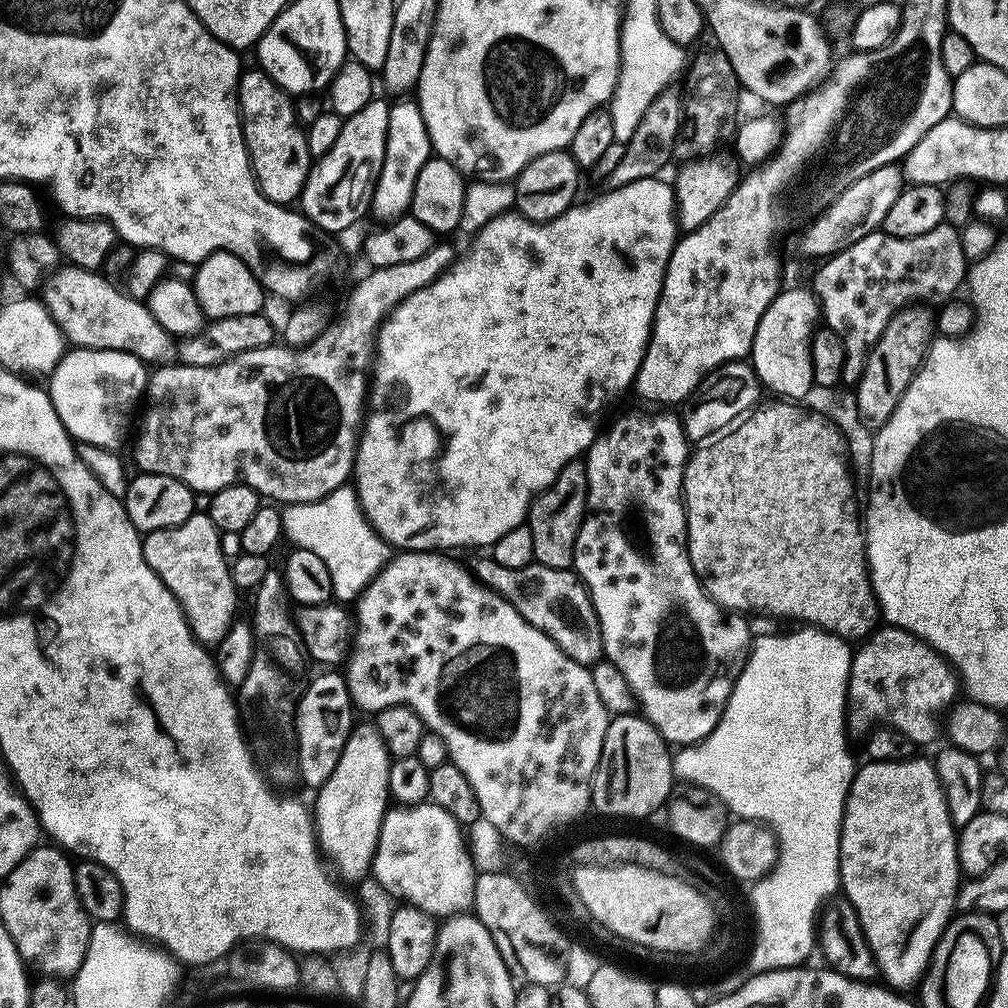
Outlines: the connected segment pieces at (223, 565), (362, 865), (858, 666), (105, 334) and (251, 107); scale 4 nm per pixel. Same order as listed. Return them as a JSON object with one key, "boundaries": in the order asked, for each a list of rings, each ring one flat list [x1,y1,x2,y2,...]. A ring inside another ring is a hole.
{"boundaries":[[[194,514,173,528,147,533,143,537,144,560,174,594,196,639,205,646,216,646,231,625,238,589,232,585,229,561,224,561,220,545,222,533,207,514]],[[357,723,348,733,348,741,340,751,338,762,330,774,330,778,319,785,314,807,314,823,318,833,319,845,332,858,338,867,348,876,368,876,372,858,376,854,376,842,380,833,380,826,384,820,384,813,390,807,390,793,388,791,388,765,390,753,382,742,378,730,371,724]],[[877,627,861,644,864,645,857,650,856,657,852,660,852,669,847,669,846,672,848,677,846,720,851,731,863,733,869,727,868,720,876,720,872,722,883,722,898,729,903,736,912,741,913,745,934,743,940,736,940,719,956,696,958,676,952,665,928,641,920,640,905,628]],[[62,266,56,270,46,280,42,286,42,302,48,308,48,313,54,318,54,322,64,333,65,341,72,340,77,349,80,350,103,350,105,352,129,352,132,356,137,356,148,366,165,366,177,363,176,344,177,337,168,335,154,318,147,303,135,300,129,296,127,291,121,290,117,285,104,280,99,271,87,272,81,268]],[[262,70,256,72,245,71,240,78,238,89,238,107,240,119,244,129,244,144,248,147,248,155,252,162,252,172,256,176,256,185,260,187,261,194,270,202,292,206,300,199,304,191,304,184,308,180,308,173,314,163,314,158,308,152,305,129,296,125,296,112,292,109,293,101,289,93,268,77]]]}

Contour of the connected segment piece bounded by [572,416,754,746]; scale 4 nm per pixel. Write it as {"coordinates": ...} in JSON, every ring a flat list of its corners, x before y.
{"coordinates":[[624,416,608,433,597,435,586,453,588,465,588,510,584,521,578,530,578,542,574,546,572,568,583,581,592,600,592,610,596,613,603,655,607,663,613,664,624,675,630,686,635,703,644,719,660,731,661,736,672,746,687,746,698,740,703,740,714,730,724,713,724,707,732,693,732,687,744,663,748,661,749,651,754,643,750,630,747,629,747,619,740,614,729,614,721,608,700,585,695,570,688,557,688,521,684,511,682,493,684,491,684,466,690,455,690,441,684,434,683,423,672,416]]}

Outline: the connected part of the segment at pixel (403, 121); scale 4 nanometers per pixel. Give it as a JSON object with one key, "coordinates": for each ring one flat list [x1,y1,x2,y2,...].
{"coordinates":[[404,100,389,107,387,120,386,150,383,154,382,170,376,179,372,195,371,215,382,222,405,215,412,205,413,184,417,181,418,171,431,157,432,147,425,120,421,116,417,101]]}

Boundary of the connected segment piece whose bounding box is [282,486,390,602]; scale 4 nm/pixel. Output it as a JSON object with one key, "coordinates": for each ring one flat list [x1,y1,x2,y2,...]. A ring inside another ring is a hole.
{"coordinates":[[355,487,336,488,313,504,289,504,282,515,287,539,292,539,291,543,297,548,314,550,314,554,326,562,332,594,337,601,355,601,390,559,390,545,365,515]]}

